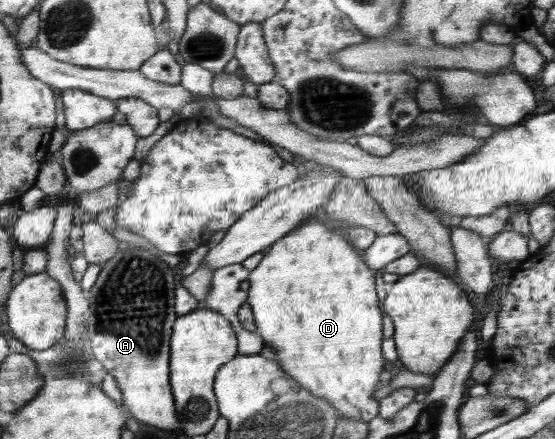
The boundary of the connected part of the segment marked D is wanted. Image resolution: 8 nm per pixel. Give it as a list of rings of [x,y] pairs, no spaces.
[[[311,217],[311,219],[293,229],[287,236],[269,246],[265,255],[261,258],[260,264],[255,269],[252,269],[248,280],[250,288],[247,302],[251,305],[257,325],[256,333],[264,339],[265,346],[275,350],[275,353],[277,353],[276,362],[280,363],[281,367],[285,367],[285,371],[301,387],[309,389],[318,398],[326,399],[338,411],[341,418],[370,422],[373,418],[379,416],[380,413],[377,413],[377,409],[380,409],[380,407],[377,405],[377,401],[373,401],[373,391],[375,391],[375,387],[379,383],[379,373],[383,373],[383,365],[385,365],[383,351],[381,351],[381,343],[383,343],[381,317],[383,317],[383,313],[379,309],[379,299],[377,299],[377,293],[375,293],[373,271],[364,262],[364,259],[361,259],[361,255],[341,237],[341,233],[337,235],[331,233],[327,229],[327,225],[323,225],[323,221],[320,221],[317,217]]]

